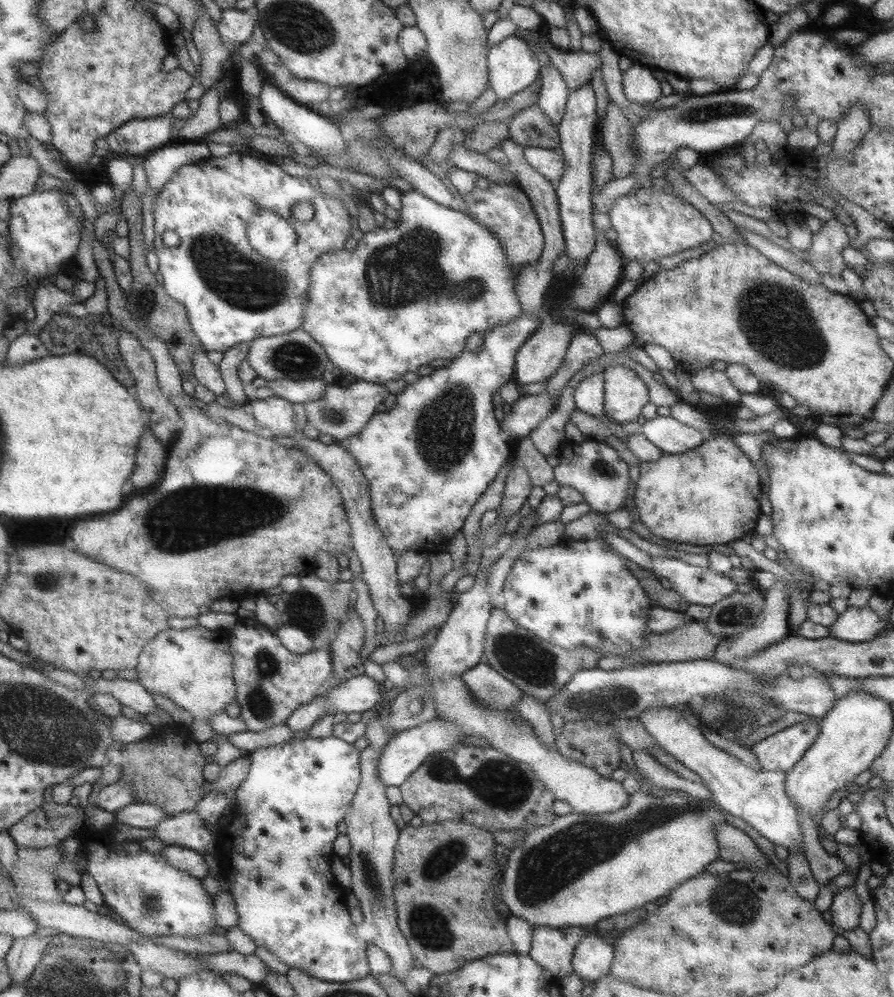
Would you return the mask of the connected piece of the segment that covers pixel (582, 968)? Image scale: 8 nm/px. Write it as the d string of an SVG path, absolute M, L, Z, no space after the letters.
M595 931L589 932L574 950L573 972L590 981L608 975L615 956L614 947L604 943Z

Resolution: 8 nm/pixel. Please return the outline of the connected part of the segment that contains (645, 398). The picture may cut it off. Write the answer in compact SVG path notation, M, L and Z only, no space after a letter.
M624 366L608 367L603 372L605 384L604 411L618 423L637 421L643 407L649 402L649 389L644 380L634 371Z

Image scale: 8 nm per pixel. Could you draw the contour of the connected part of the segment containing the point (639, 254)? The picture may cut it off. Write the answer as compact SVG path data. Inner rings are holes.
M654 184L651 188L641 187L635 193L617 198L608 213L611 227L618 236L615 240L617 249L626 262L636 260L645 266L652 260L659 261L713 241L715 230L700 210Z

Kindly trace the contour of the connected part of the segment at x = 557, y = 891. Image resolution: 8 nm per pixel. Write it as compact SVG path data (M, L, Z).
M637 791L630 795L630 802L622 807L622 810L616 810L616 812L610 814L576 814L576 812L572 812L571 814L559 816L552 825L540 826L540 828L532 831L532 833L526 834L524 843L510 852L508 866L503 868L503 902L508 905L512 915L527 920L534 928L540 925L556 928L563 926L592 927L597 920L602 918L624 914L644 907L648 902L655 902L656 898L672 893L682 882L706 872L706 866L711 864L712 861L718 860L720 846L716 842L714 833L716 833L716 826L720 825L720 823L727 823L727 821L715 807L708 804L710 800L712 798L701 800L682 791L673 791L672 794L666 794L661 797Z

